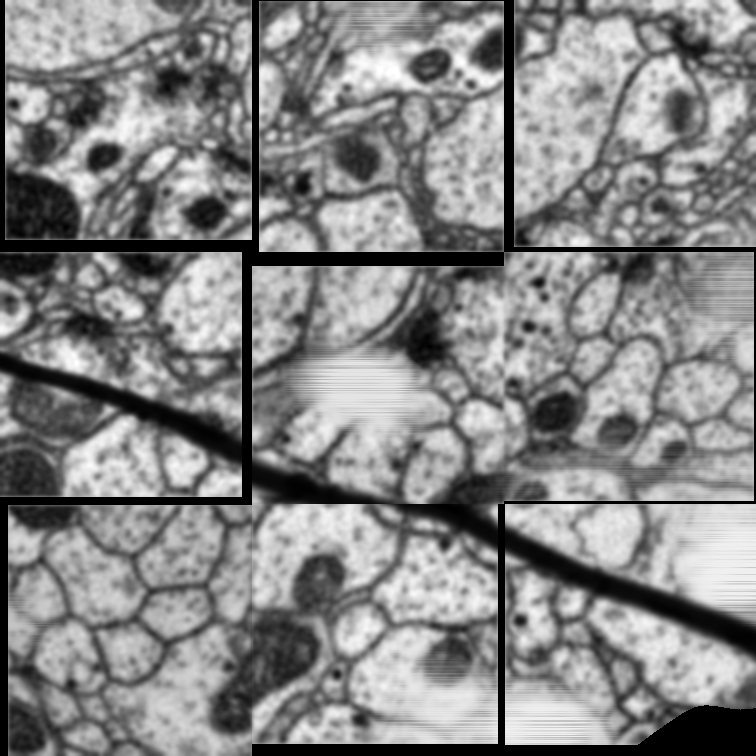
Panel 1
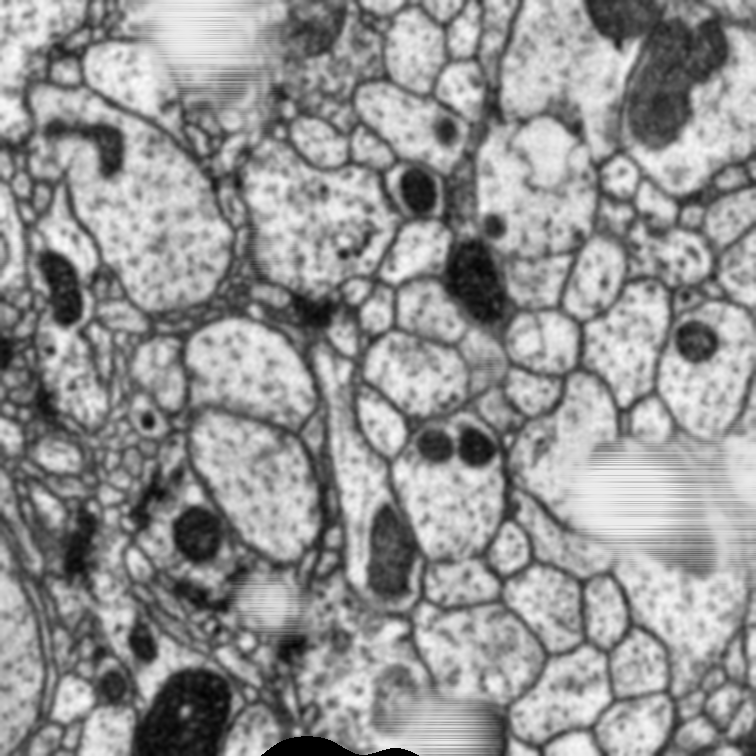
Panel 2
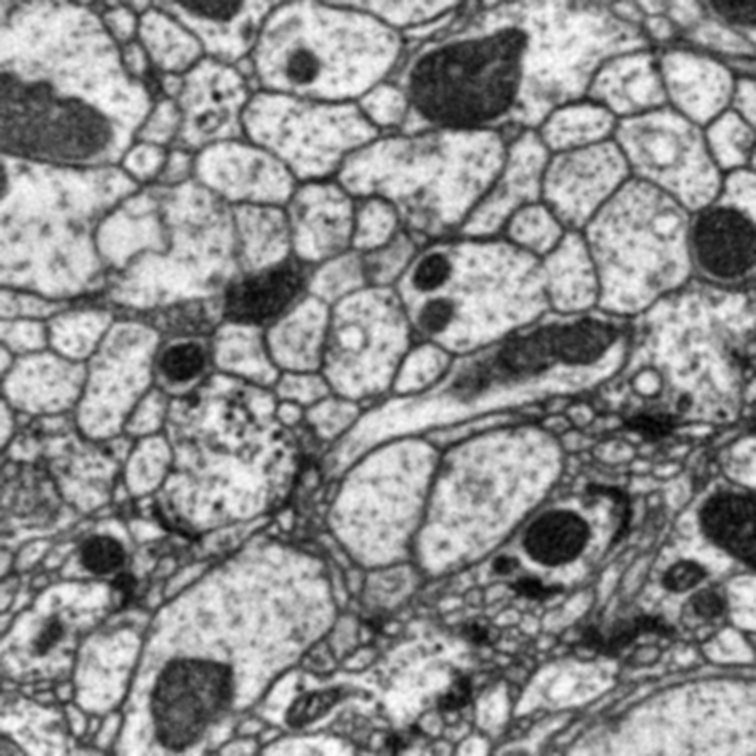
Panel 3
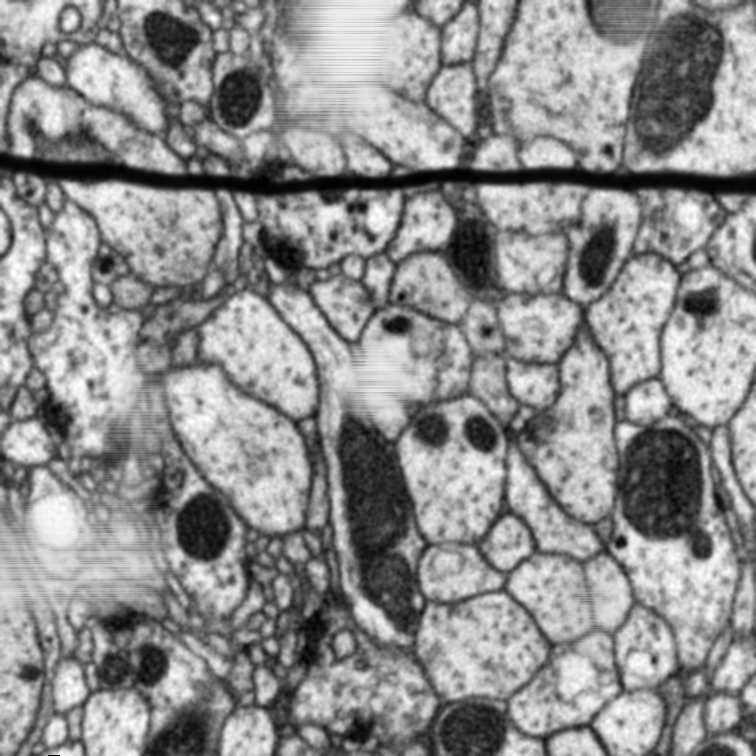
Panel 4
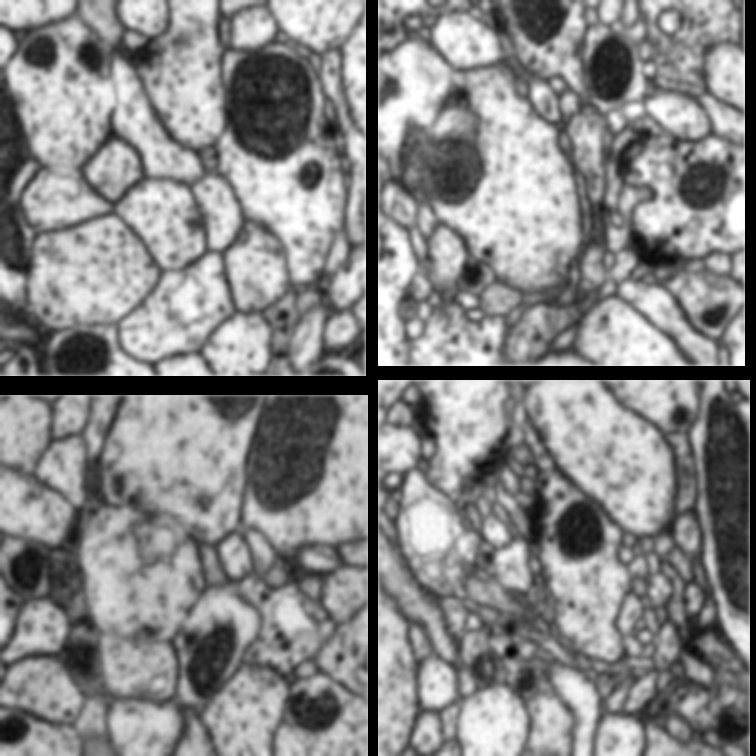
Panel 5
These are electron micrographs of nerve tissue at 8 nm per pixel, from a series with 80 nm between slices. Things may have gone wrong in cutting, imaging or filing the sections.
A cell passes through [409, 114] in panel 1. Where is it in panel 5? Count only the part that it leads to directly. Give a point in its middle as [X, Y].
[499, 299]

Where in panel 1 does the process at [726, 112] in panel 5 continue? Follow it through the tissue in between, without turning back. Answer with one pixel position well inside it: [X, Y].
[593, 354]

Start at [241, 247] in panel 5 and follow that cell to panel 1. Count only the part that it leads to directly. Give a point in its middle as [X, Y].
[130, 654]

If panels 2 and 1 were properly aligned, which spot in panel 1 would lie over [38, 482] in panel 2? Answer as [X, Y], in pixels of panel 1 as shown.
[240, 47]

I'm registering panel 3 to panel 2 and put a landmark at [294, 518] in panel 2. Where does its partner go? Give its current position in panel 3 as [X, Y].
[527, 445]

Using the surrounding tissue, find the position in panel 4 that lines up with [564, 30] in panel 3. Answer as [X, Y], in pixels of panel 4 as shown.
[702, 596]

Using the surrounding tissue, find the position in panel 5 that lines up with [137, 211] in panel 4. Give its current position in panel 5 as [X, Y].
[502, 222]

